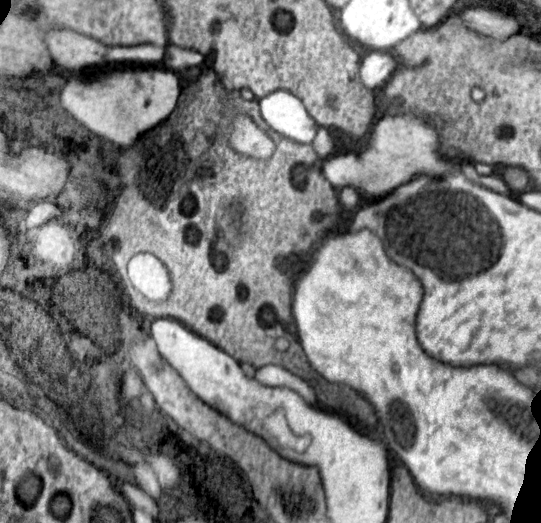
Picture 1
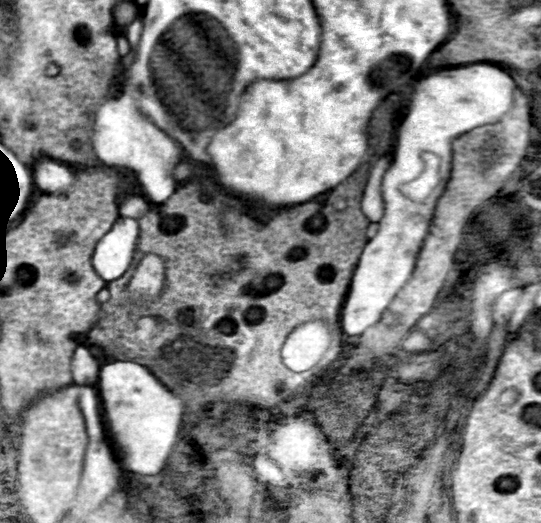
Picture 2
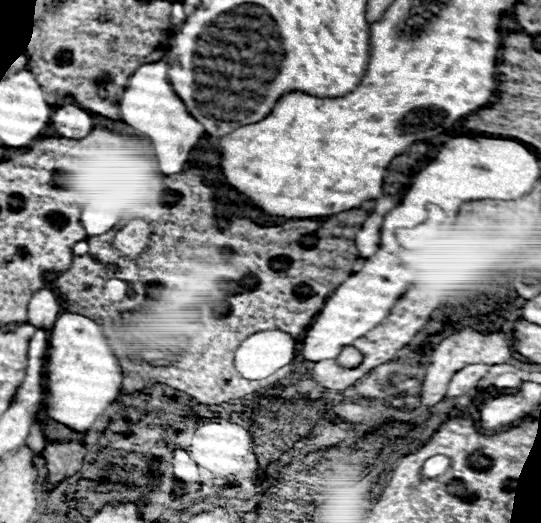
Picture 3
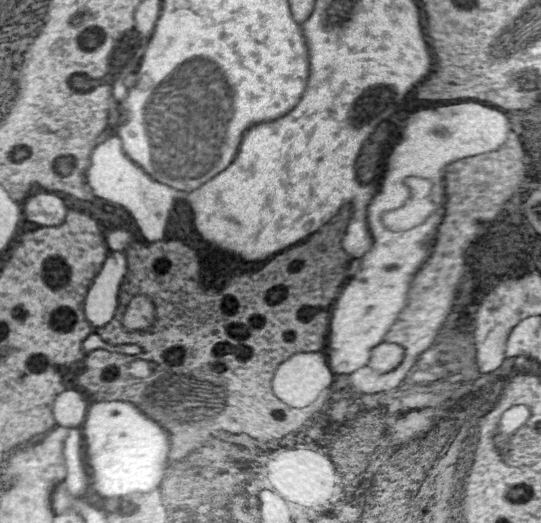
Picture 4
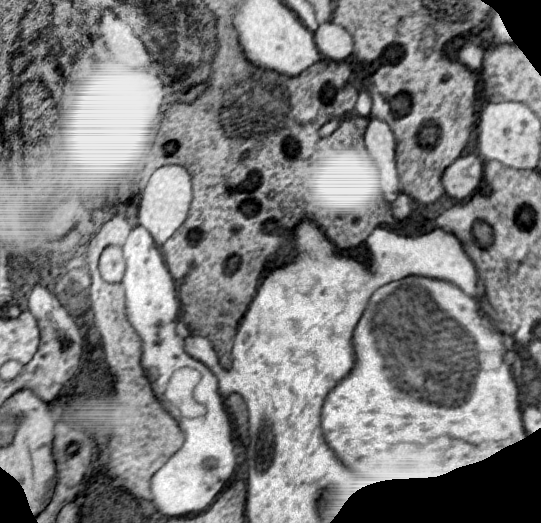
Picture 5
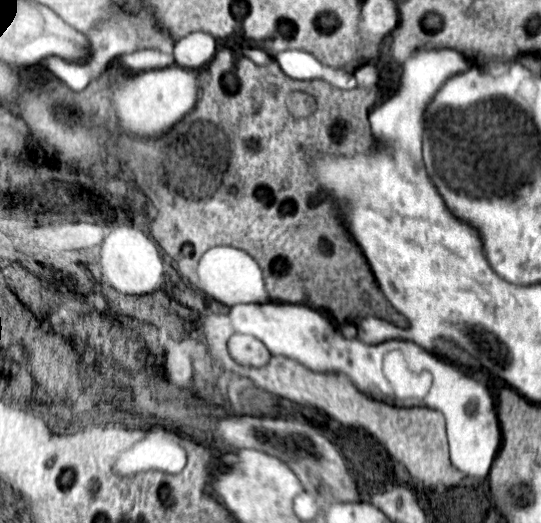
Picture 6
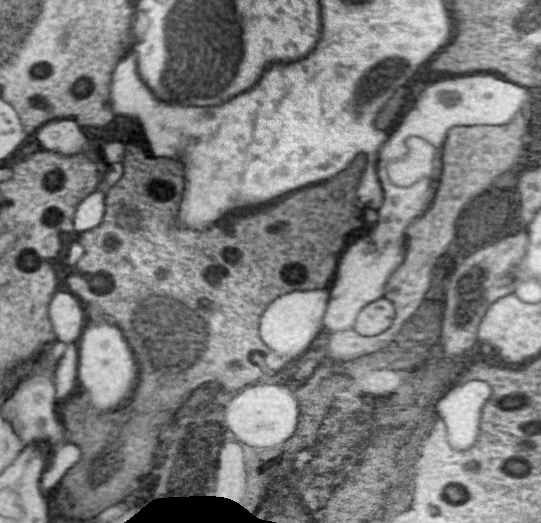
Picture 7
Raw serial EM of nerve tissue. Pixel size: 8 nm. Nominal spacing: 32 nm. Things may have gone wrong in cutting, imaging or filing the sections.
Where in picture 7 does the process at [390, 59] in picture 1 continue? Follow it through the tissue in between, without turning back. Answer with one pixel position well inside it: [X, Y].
[64, 138]

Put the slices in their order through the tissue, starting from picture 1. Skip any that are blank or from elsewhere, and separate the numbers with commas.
1, 2, 3, 4, 5, 6, 7

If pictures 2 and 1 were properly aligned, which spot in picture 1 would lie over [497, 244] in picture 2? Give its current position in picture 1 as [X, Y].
[205, 488]

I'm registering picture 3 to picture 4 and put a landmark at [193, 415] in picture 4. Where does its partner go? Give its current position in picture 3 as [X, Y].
[146, 361]

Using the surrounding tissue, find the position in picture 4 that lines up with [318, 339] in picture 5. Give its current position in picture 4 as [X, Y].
[263, 175]

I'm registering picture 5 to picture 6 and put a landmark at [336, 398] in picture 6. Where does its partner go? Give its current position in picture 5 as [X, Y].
[121, 347]

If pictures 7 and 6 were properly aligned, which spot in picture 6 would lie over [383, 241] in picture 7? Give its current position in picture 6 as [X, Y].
[328, 347]

